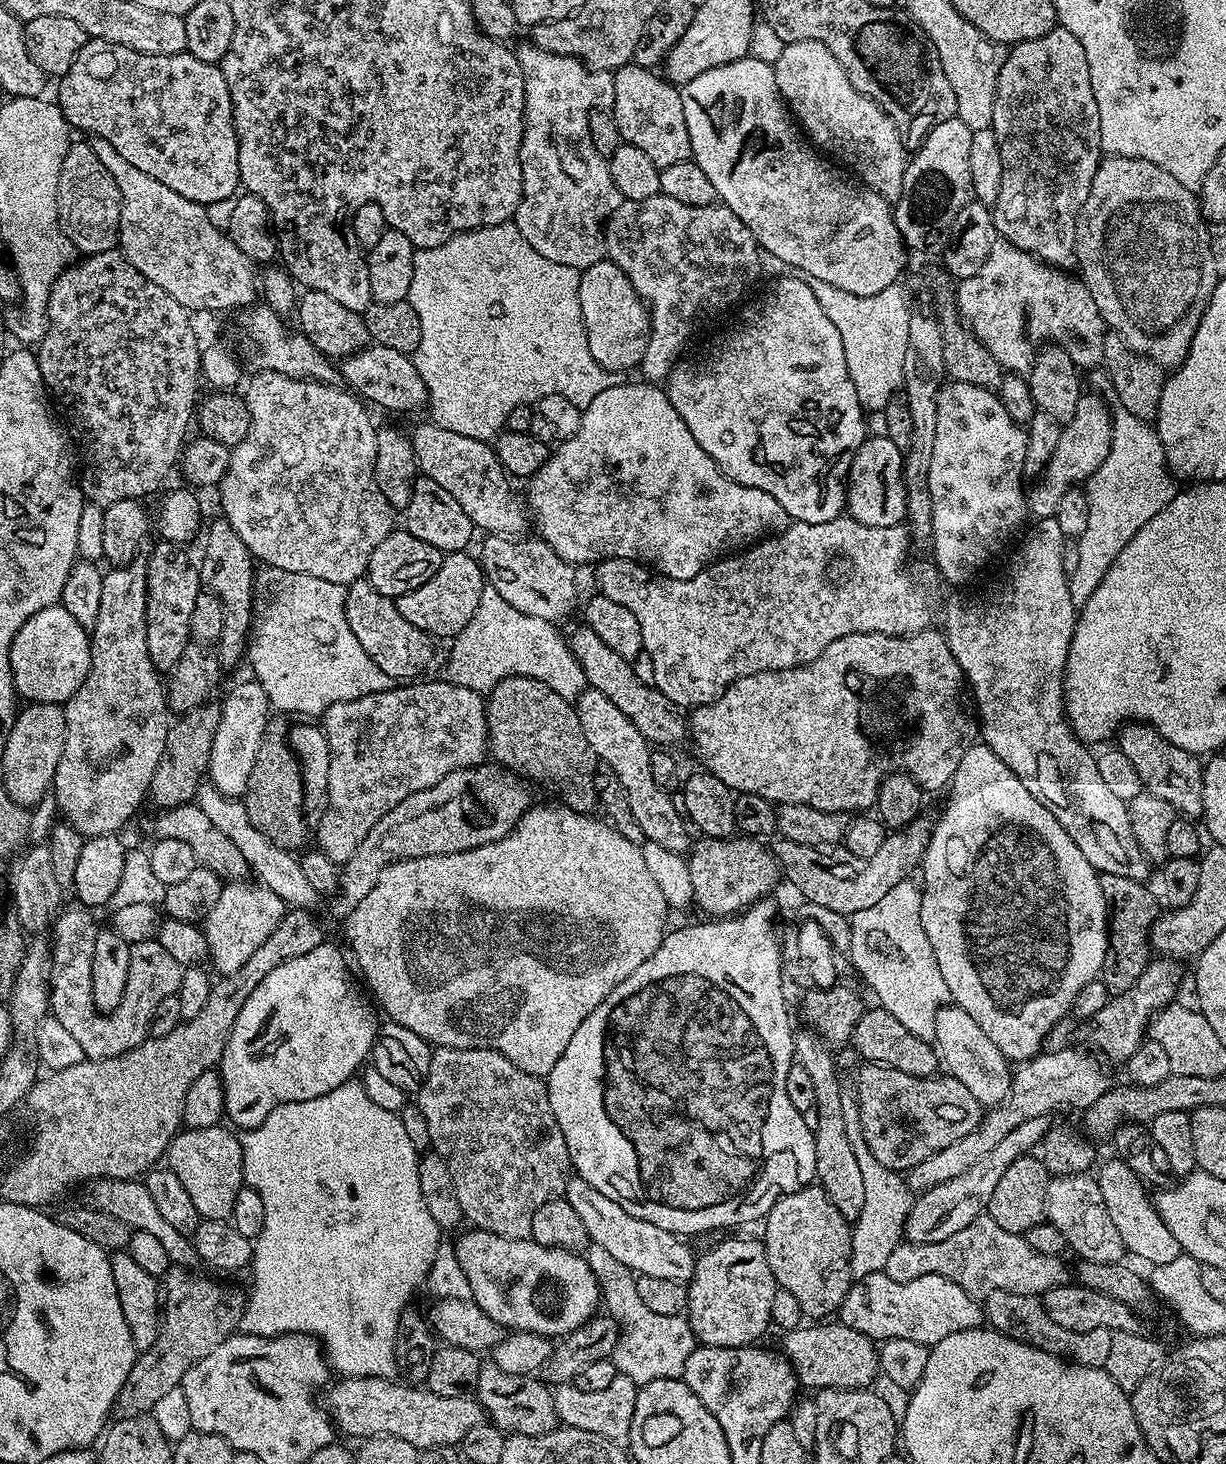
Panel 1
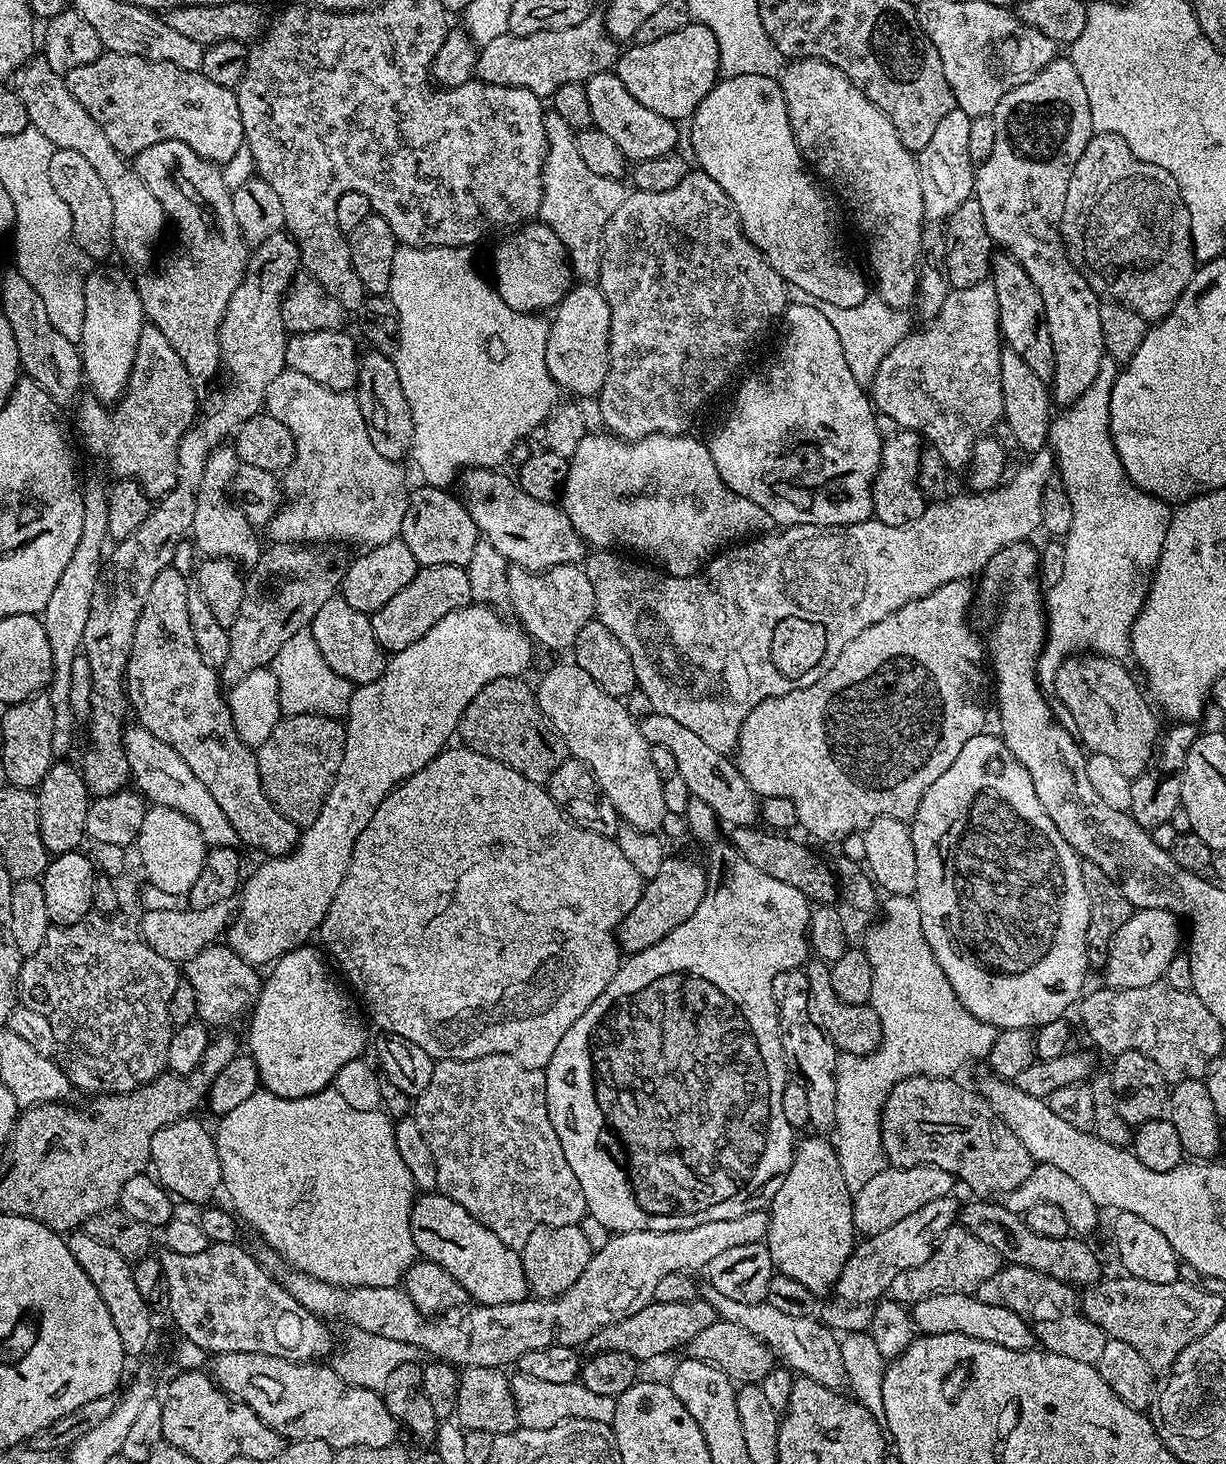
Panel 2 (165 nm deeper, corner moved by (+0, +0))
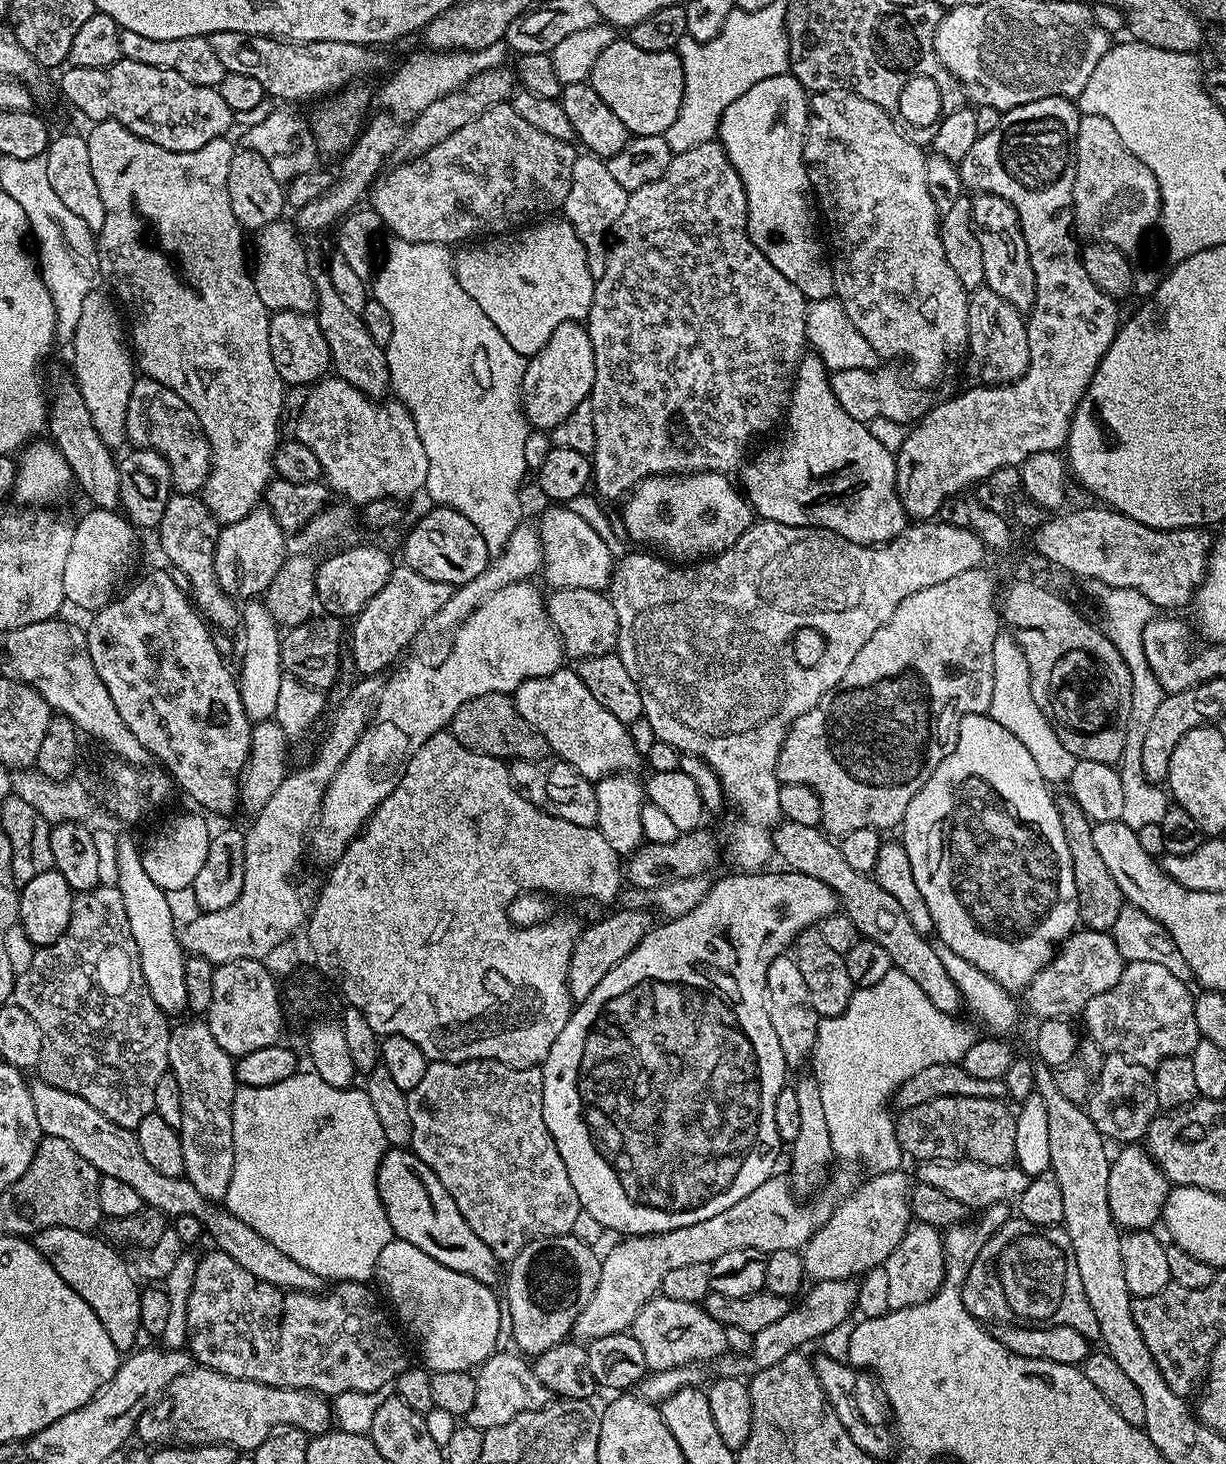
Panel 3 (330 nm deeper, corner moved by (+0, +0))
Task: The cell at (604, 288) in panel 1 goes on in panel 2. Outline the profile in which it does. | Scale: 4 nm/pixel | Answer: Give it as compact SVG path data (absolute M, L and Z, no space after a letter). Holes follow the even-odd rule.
M592 282L569 288L550 316L546 342L546 366L565 393L592 398L602 390L608 373L608 339L612 315L604 293ZM553 315L553 316L552 316Z

